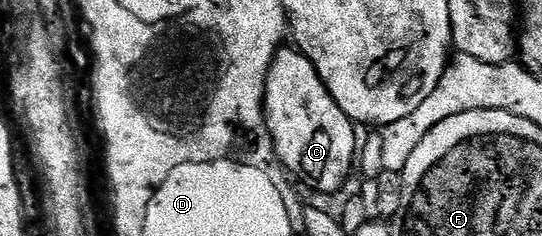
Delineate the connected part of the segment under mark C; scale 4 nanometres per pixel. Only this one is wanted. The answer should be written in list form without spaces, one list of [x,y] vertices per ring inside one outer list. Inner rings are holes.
[[[279,48],[274,53],[270,71],[266,77],[266,123],[272,136],[272,144],[279,162],[291,175],[299,174],[306,186],[322,194],[334,194],[346,182],[350,169],[355,169],[356,155],[360,150],[360,138],[354,135],[355,123],[340,109],[328,88],[320,80],[316,68],[297,48]]]

